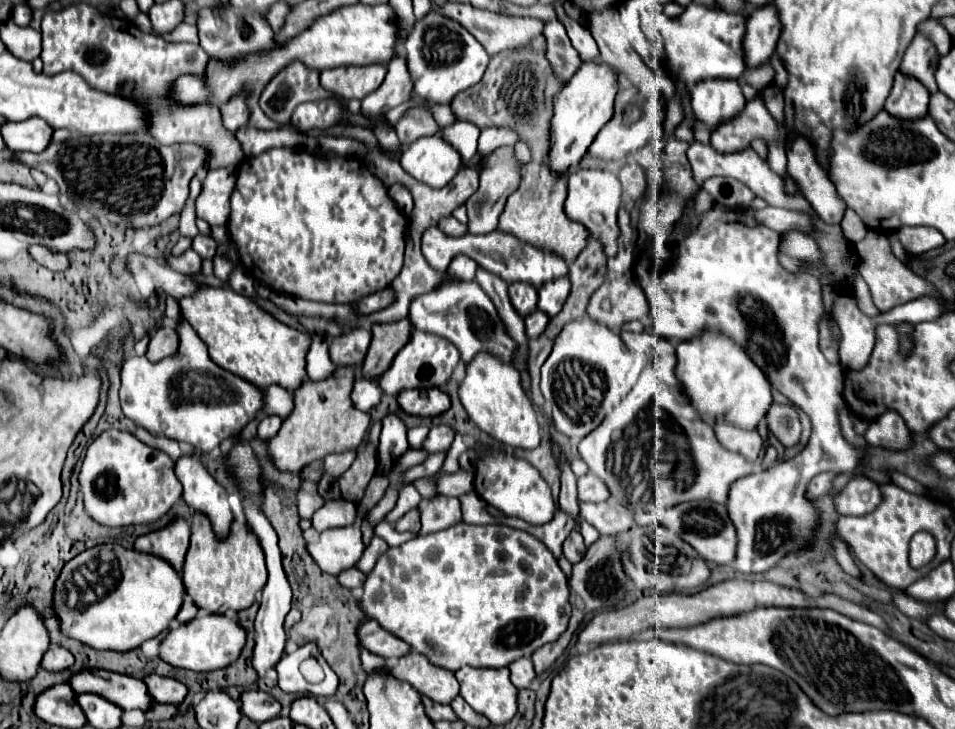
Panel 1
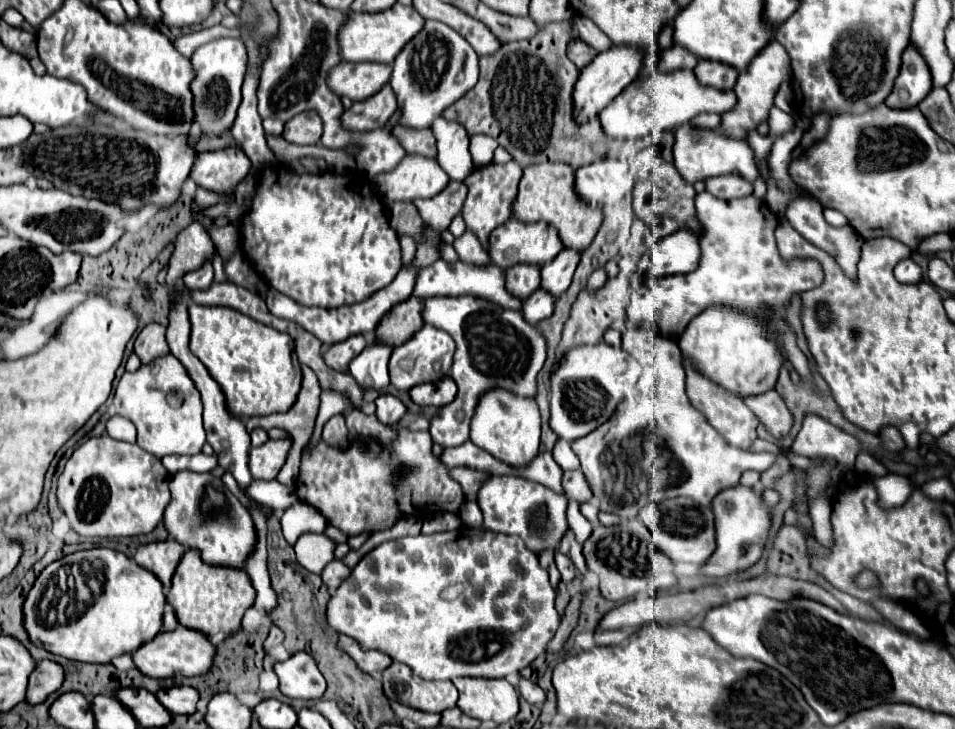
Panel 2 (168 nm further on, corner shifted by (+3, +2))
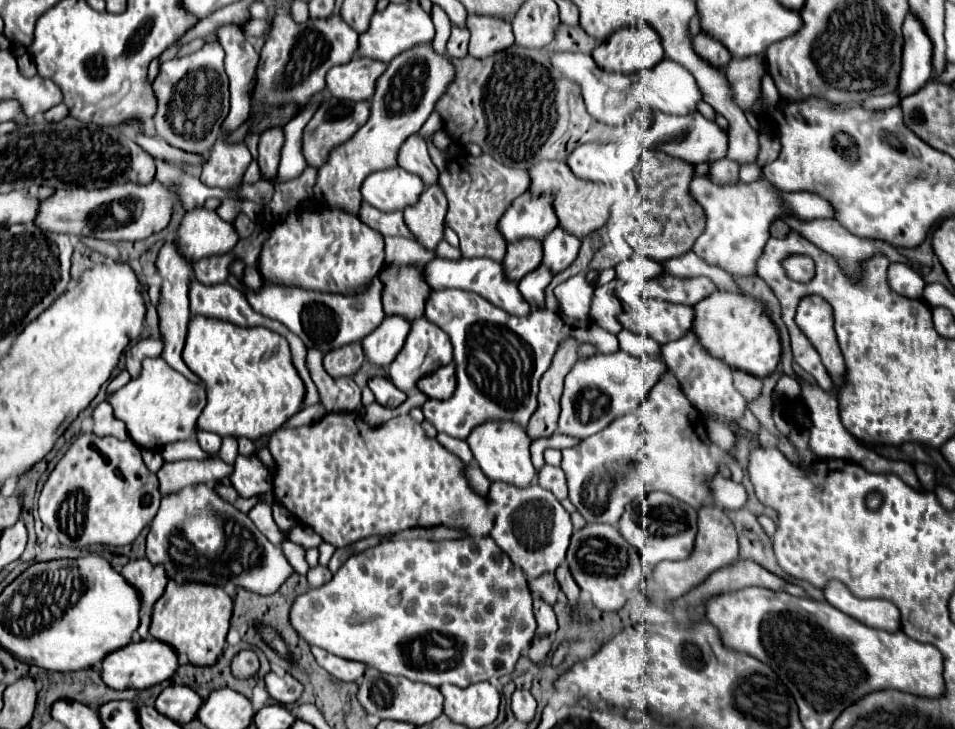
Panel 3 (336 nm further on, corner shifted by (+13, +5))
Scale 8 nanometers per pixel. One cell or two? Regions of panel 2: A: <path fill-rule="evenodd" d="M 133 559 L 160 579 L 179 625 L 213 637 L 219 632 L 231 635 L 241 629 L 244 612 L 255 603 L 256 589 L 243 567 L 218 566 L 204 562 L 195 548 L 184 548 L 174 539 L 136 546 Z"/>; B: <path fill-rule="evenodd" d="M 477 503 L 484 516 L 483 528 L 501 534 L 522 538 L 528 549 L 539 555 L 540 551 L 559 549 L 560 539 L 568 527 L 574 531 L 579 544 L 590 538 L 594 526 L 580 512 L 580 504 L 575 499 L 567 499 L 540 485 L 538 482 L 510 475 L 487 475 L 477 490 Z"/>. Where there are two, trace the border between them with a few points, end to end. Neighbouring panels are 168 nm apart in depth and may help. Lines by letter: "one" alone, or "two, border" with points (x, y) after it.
A: two, border (186, 548), (175, 567), (170, 580), (170, 586), (166, 592)
B: two, border (567, 499), (564, 513), (569, 526)

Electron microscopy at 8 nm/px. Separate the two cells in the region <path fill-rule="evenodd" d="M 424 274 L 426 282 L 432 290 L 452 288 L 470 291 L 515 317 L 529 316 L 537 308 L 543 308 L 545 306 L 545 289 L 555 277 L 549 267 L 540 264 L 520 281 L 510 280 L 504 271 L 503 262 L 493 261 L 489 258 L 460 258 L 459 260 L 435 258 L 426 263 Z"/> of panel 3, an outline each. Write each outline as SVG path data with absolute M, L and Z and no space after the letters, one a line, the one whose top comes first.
M435 258L426 263L424 274L426 282L432 290L452 288L470 291L490 301L495 307L503 309L509 315L515 315L515 317L529 316L537 309L520 292L519 281L508 279L503 262L493 261L489 258L460 258L459 260Z
M544 264L538 265L534 271L530 271L519 281L519 290L524 298L534 304L536 308L545 306L545 289L555 277L549 267Z

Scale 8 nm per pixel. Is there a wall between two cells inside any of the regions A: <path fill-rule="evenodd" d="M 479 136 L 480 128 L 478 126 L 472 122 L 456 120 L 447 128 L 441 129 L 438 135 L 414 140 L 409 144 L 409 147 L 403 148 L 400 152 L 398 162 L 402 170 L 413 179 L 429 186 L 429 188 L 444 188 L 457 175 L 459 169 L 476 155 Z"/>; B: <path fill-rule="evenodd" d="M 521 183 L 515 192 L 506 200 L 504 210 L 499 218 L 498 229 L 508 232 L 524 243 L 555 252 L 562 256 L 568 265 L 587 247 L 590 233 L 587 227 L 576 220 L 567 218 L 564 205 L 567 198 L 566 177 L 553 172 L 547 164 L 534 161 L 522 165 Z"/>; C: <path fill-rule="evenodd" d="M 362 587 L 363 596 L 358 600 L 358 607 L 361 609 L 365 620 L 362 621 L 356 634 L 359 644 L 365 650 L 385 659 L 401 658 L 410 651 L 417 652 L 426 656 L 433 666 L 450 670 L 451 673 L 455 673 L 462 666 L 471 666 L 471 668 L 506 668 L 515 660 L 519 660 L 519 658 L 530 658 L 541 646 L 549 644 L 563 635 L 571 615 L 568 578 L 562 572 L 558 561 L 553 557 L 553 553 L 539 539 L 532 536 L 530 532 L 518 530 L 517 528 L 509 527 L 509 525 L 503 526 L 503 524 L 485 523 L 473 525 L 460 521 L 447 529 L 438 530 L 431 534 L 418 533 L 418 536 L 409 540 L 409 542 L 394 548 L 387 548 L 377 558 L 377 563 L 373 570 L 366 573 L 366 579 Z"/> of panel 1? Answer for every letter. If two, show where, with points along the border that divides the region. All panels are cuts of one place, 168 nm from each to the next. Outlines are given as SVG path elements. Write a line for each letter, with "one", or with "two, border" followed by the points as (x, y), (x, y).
A: two, border (437, 135), (456, 151), (462, 165)
B: one
C: two, border (365, 620), (367, 618), (374, 619), (383, 628), (402, 639), (411, 650)

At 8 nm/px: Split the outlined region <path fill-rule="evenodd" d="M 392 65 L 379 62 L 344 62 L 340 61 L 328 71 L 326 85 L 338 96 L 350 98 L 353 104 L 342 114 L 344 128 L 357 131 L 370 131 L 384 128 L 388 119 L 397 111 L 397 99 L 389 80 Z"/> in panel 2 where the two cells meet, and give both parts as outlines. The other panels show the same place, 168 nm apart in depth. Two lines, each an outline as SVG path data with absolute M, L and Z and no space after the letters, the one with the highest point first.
M340 61L328 71L326 85L340 97L361 101L377 94L384 84L389 83L392 70L392 65L379 62Z
M390 83L370 98L353 102L350 109L342 114L344 128L357 131L370 131L384 128L388 119L397 111L397 99Z

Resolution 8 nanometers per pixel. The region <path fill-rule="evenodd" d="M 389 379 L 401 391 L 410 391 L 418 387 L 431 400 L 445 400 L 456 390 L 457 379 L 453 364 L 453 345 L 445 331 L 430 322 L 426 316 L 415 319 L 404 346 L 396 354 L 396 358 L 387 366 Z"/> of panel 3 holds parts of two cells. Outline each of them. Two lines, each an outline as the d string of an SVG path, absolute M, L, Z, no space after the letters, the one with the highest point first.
M423 316L412 322L412 327L408 332L408 336L406 336L404 346L396 354L396 358L392 360L392 363L387 366L388 378L401 391L410 391L410 389L417 386L422 377L434 373L440 367L449 365L451 362L453 362L453 345L447 333L430 322L426 316Z
M453 362L418 381L417 387L431 400L445 400L456 390L457 379Z

